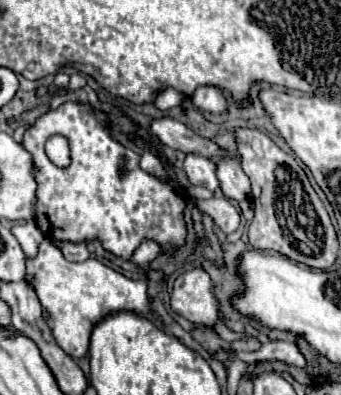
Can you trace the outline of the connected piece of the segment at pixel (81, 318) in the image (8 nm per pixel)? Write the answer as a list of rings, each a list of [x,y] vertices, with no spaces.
[[[44,240],[38,246],[36,258],[26,260],[26,282],[36,290],[42,308],[48,312],[48,324],[58,346],[72,358],[82,358],[88,352],[94,324],[110,312],[132,310],[154,318],[150,312],[144,280],[130,280],[94,258],[84,262],[68,262],[60,248],[50,240]]]

